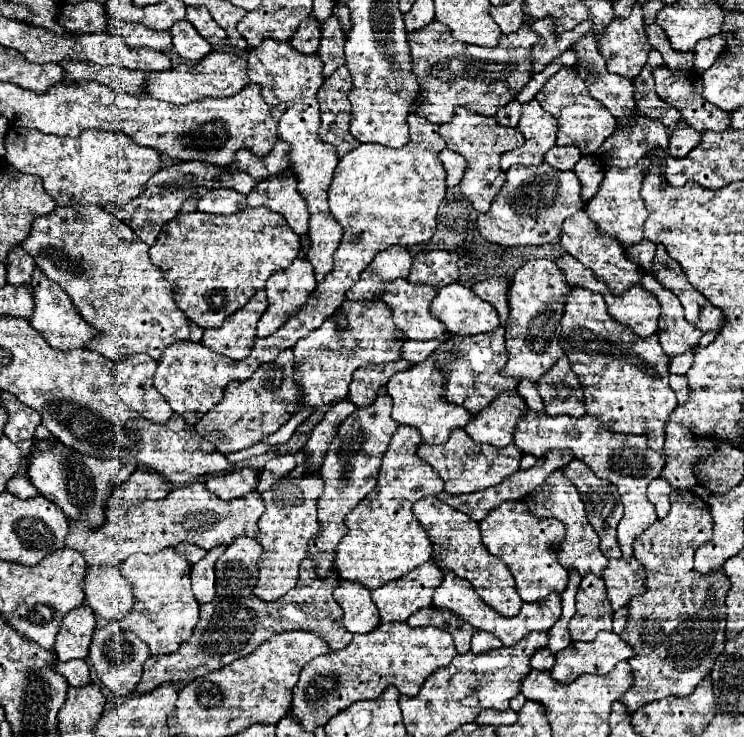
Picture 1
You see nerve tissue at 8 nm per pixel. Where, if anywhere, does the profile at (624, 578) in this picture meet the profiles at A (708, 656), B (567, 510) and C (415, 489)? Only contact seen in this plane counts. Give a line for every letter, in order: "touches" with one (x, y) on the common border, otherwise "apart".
A: touches (643, 582)
B: touches (605, 568)
C: apart

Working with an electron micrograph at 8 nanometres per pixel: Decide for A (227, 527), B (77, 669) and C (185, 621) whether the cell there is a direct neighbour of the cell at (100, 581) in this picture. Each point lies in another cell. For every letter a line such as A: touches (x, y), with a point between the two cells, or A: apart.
A: touches (106, 565)
B: apart
C: touches (131, 589)

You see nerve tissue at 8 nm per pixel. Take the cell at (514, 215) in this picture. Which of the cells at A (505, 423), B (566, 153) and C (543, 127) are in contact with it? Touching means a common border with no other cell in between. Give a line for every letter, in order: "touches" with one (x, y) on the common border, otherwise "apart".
A: apart
B: touches (554, 167)
C: touches (524, 165)

